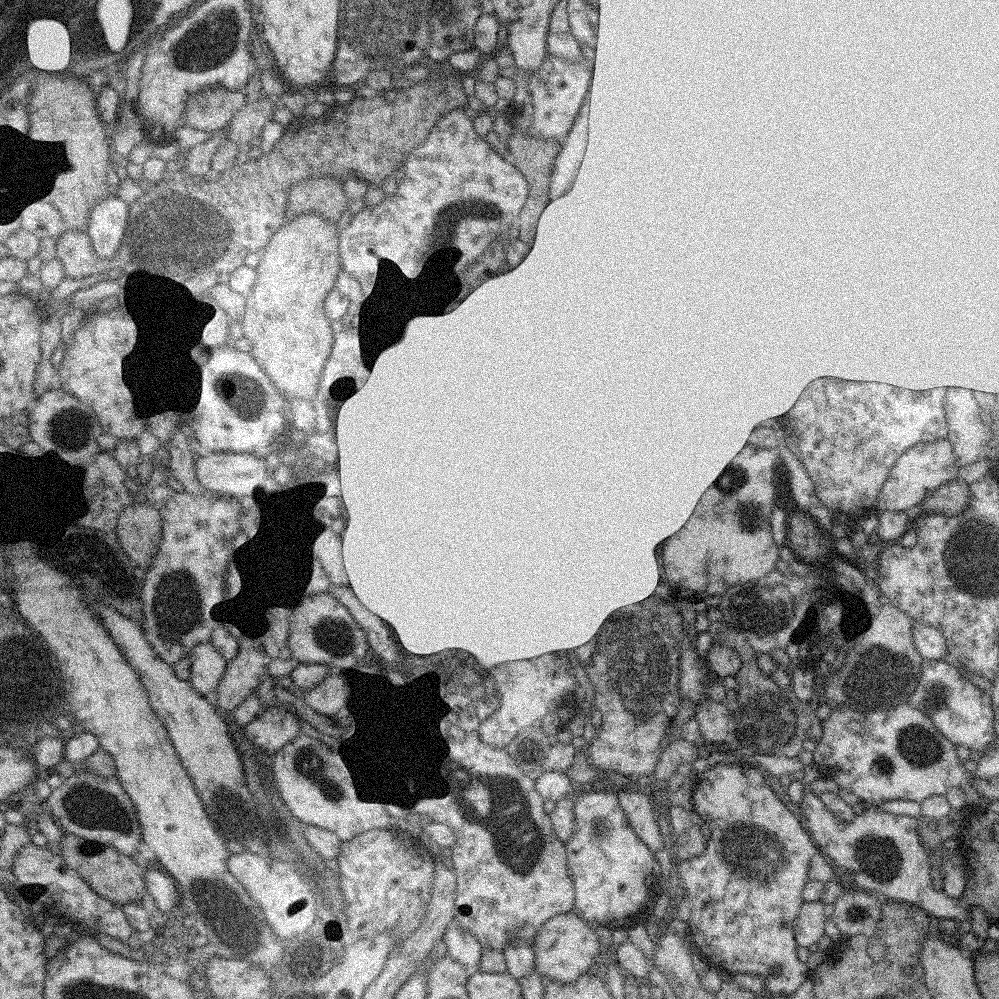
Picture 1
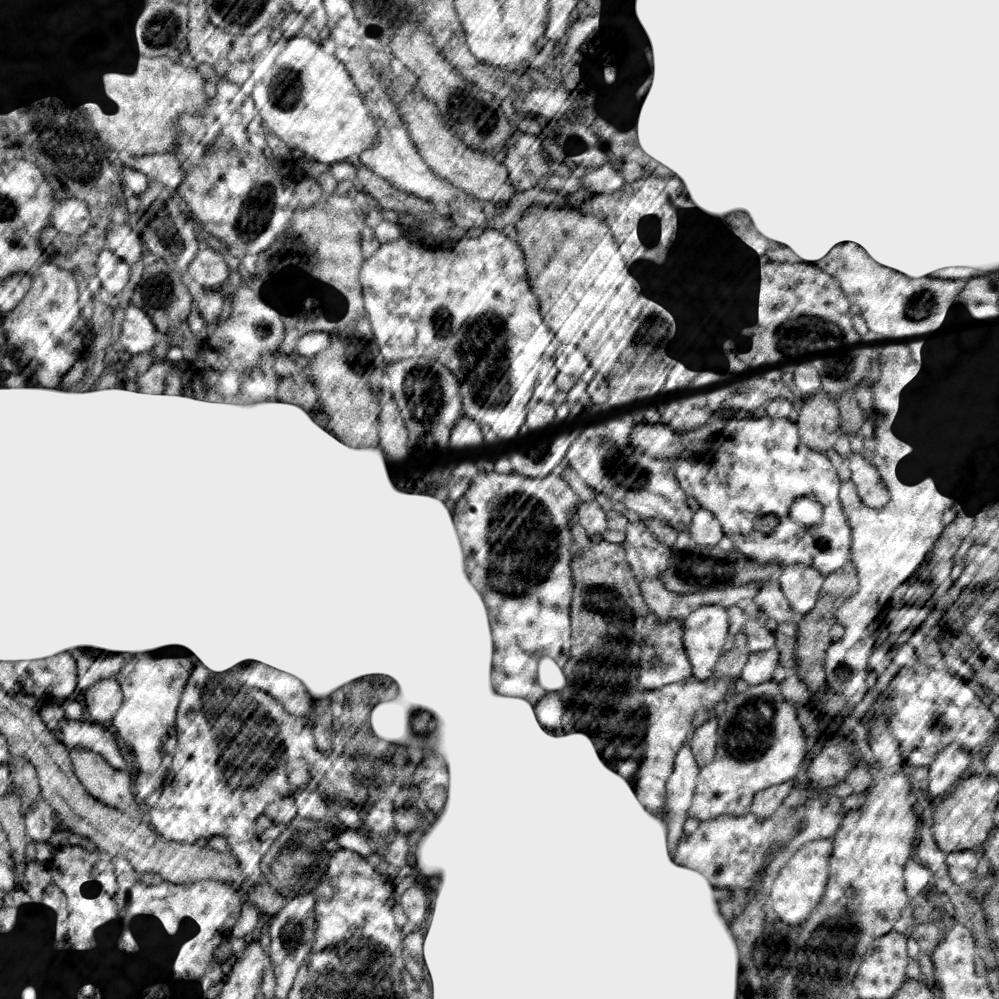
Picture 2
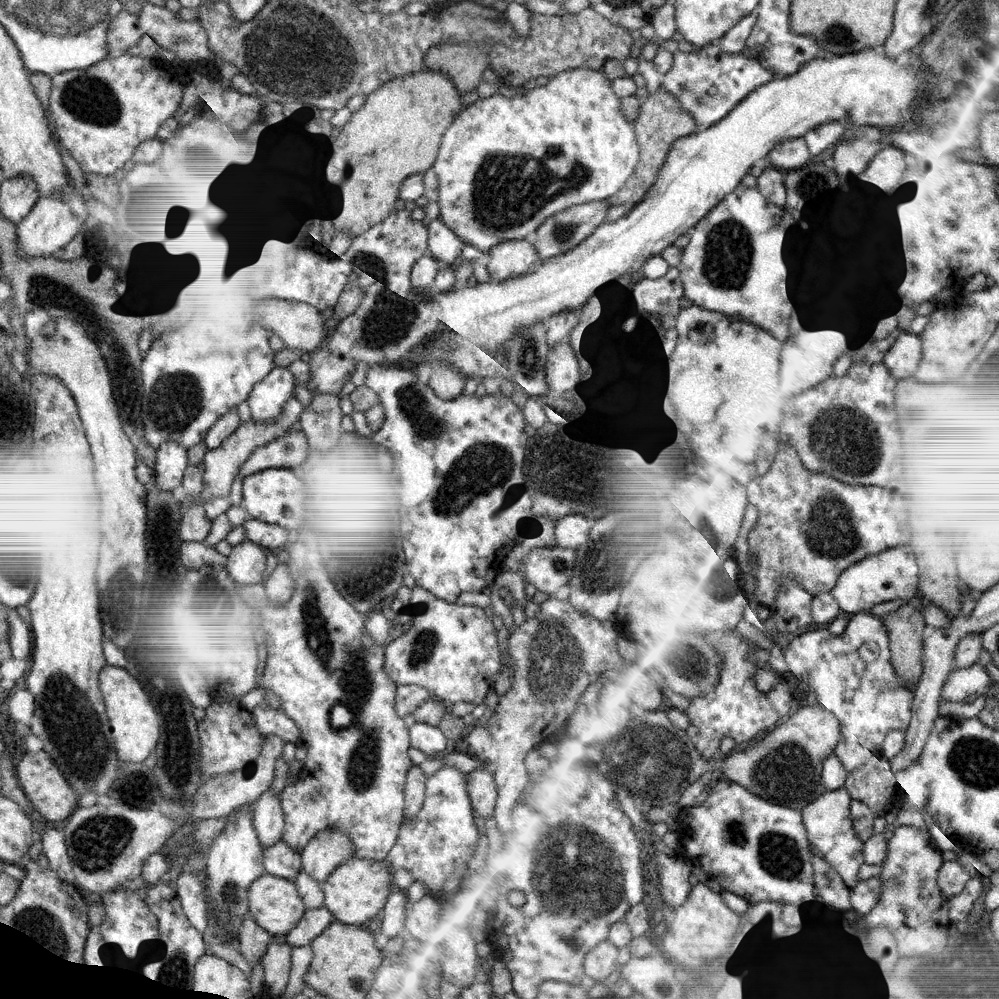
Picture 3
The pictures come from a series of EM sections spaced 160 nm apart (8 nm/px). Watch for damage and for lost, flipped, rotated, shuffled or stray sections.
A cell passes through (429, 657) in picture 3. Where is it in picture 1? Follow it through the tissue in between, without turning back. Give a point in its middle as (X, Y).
(534, 689)

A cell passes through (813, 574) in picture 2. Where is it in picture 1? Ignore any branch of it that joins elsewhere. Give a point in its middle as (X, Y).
(208, 664)

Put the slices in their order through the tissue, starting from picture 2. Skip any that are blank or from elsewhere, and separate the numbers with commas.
2, 3, 1

